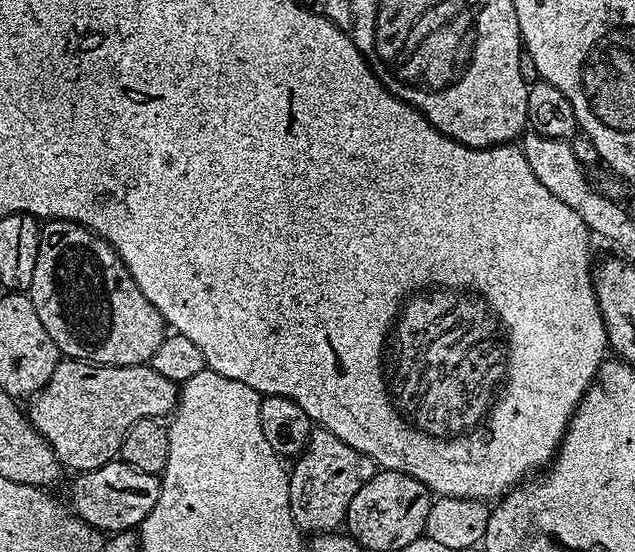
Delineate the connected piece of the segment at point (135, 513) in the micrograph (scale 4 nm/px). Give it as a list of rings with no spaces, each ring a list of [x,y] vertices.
[[[121,459],[112,460],[99,469],[79,472],[75,477],[78,478],[70,485],[69,508],[84,523],[106,535],[137,530],[152,507],[156,507],[162,490],[161,480],[155,474],[133,469]]]

